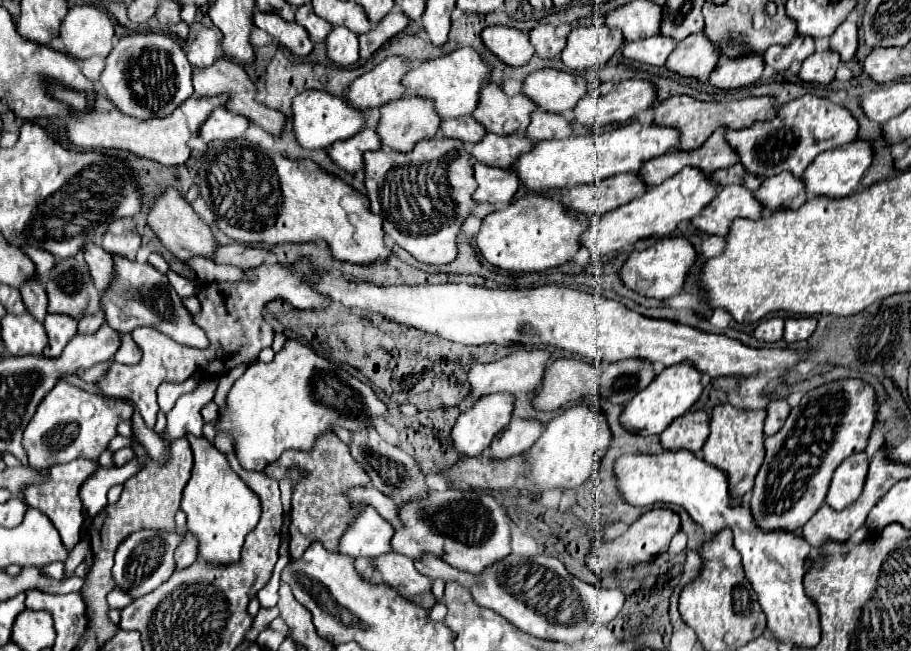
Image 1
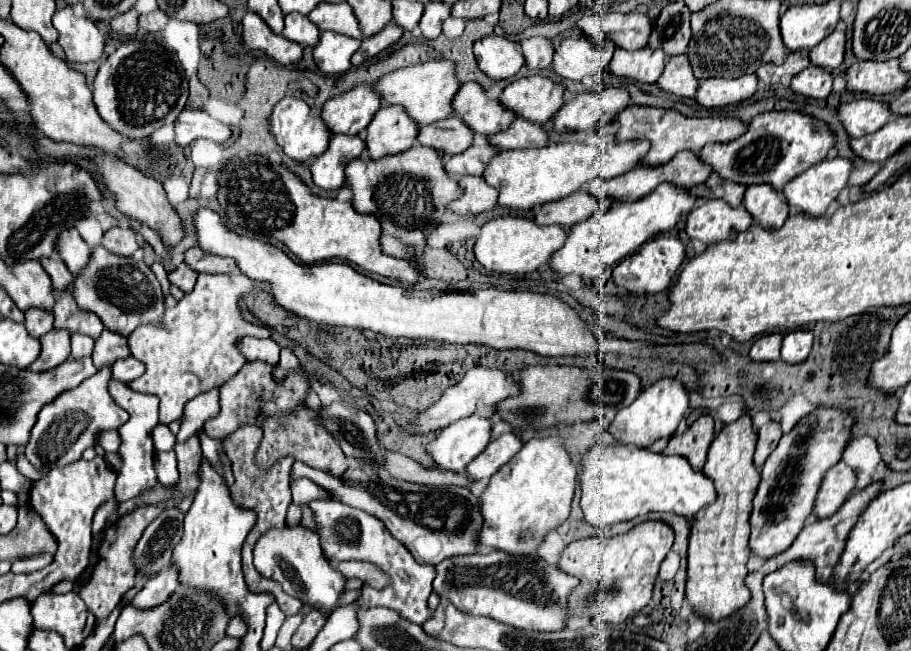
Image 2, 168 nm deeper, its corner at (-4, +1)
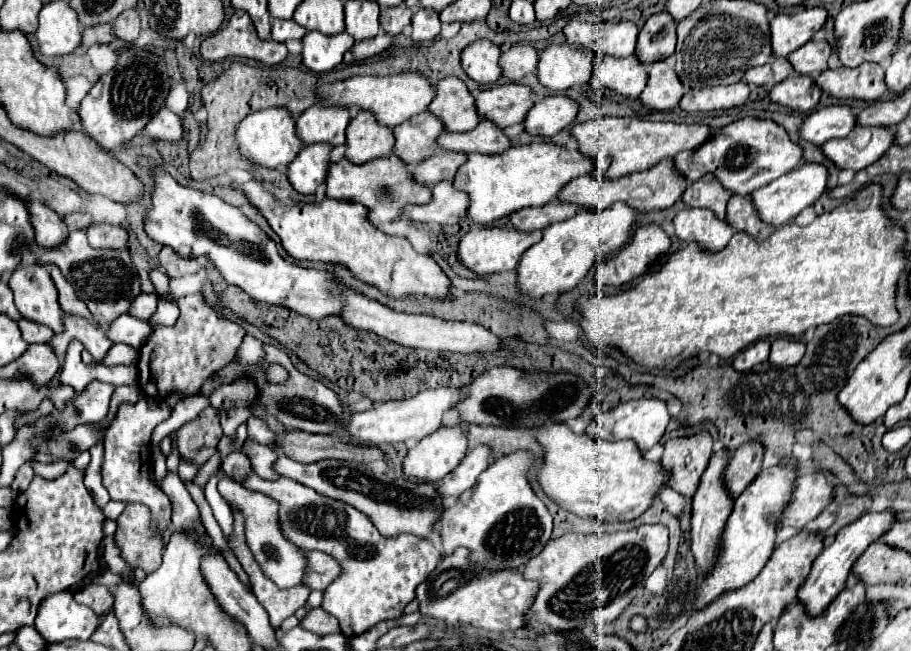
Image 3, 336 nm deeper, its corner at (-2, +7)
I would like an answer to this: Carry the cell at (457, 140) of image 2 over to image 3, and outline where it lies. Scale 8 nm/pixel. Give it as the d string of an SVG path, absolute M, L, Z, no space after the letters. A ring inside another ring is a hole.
M422 112L394 128L394 154L406 166L416 166L438 150L436 138L444 132L442 122L430 112Z

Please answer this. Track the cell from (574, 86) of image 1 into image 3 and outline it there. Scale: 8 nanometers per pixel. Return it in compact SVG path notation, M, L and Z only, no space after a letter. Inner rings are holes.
M516 82L492 86L476 96L476 110L484 120L490 120L498 128L520 124L532 108L532 92L528 86Z

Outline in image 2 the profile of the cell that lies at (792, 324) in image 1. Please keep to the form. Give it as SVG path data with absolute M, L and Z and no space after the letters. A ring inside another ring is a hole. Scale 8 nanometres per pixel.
M808 328L792 330L784 336L780 358L784 362L790 362L790 364L804 362L806 356L810 354L810 350L812 350L812 342L814 342L814 332L812 330L808 330Z

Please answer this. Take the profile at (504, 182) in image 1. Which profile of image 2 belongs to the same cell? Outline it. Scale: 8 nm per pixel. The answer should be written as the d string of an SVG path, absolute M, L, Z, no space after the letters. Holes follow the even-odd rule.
M462 176L458 178L460 186L464 188L462 198L450 204L450 210L456 214L480 214L486 210L496 208L498 204L498 190L494 186L486 186L482 176Z

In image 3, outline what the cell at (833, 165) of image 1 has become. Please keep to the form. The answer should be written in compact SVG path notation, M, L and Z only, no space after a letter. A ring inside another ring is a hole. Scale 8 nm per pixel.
M802 164L802 166L794 168L792 172L786 172L784 176L776 178L770 184L752 192L750 200L762 222L772 224L774 228L780 228L780 226L788 224L790 218L800 214L806 206L812 206L820 198L820 194L824 194L826 182L828 182L828 170L822 164Z

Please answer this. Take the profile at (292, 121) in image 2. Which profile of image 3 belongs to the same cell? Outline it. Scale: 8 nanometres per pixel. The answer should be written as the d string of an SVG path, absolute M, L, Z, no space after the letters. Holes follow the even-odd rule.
M268 108L268 110L252 112L236 126L236 132L234 132L234 140L236 140L240 156L258 166L266 166L274 170L286 168L304 146L300 144L300 138L296 136L294 124L296 124L294 118L284 108Z

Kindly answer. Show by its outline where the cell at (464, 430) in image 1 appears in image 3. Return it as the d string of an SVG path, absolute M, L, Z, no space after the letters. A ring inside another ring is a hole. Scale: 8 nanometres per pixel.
M438 428L408 450L402 472L414 482L438 482L460 464L466 448L468 444L462 428Z

